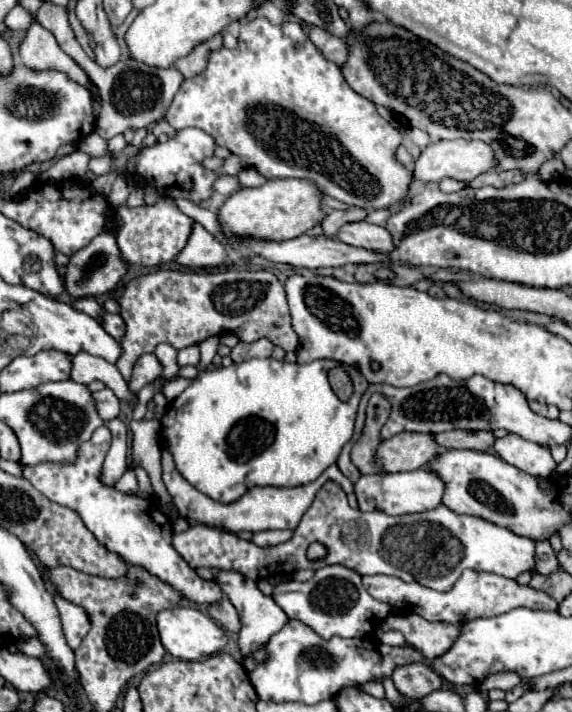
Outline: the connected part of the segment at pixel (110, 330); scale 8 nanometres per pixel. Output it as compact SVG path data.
M104 313L100 321L102 321L104 331L106 331L110 337L114 337L116 341L120 341L120 339L124 337L124 329L126 329L126 325L124 325L124 321L122 321L122 317L120 317L120 315Z

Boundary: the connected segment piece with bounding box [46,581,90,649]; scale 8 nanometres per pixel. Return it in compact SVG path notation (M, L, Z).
M46 581L46 589L48 589L48 591L54 595L54 599L56 599L56 605L58 605L58 611L60 611L60 619L62 619L62 627L64 627L64 635L66 635L68 645L70 645L72 649L78 649L80 643L82 643L82 639L86 637L86 633L88 633L88 629L90 629L90 619L88 619L88 615L84 613L82 607L72 605L72 603L68 603L66 599L62 599L62 597L56 593L56 589L54 589L54 585L52 585L50 581Z

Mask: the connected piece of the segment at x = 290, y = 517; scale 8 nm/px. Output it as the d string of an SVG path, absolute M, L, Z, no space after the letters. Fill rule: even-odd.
M166 447L162 451L162 469L164 469L164 483L168 487L168 493L172 495L174 503L176 503L176 507L178 507L178 511L180 511L180 515L184 519L188 519L190 523L204 523L204 525L210 525L210 527L226 529L230 533L238 533L238 531L256 533L256 531L266 531L266 529L296 529L298 523L300 523L300 519L302 519L302 515L312 505L316 491L328 479L340 483L346 493L352 493L354 491L354 483L348 477L342 475L342 471L338 469L338 465L332 465L316 481L312 481L310 485L300 485L300 487L254 487L248 493L244 493L238 501L234 501L230 505L224 505L224 503L218 503L218 501L206 497L198 489L194 489L176 471L174 459L172 459L172 455L168 453Z

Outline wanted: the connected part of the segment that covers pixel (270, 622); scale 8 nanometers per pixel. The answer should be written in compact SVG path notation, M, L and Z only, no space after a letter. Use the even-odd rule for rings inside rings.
M198 569L198 575L202 579L214 579L220 585L222 593L238 609L238 615L240 615L240 621L242 621L242 629L238 633L240 655L252 655L254 651L264 647L270 641L270 637L274 633L278 633L290 621L288 615L274 603L272 597L266 597L266 595L262 595L258 591L258 587L256 587L256 583L252 579L246 579L244 575L240 575L236 571L218 571L218 569Z

